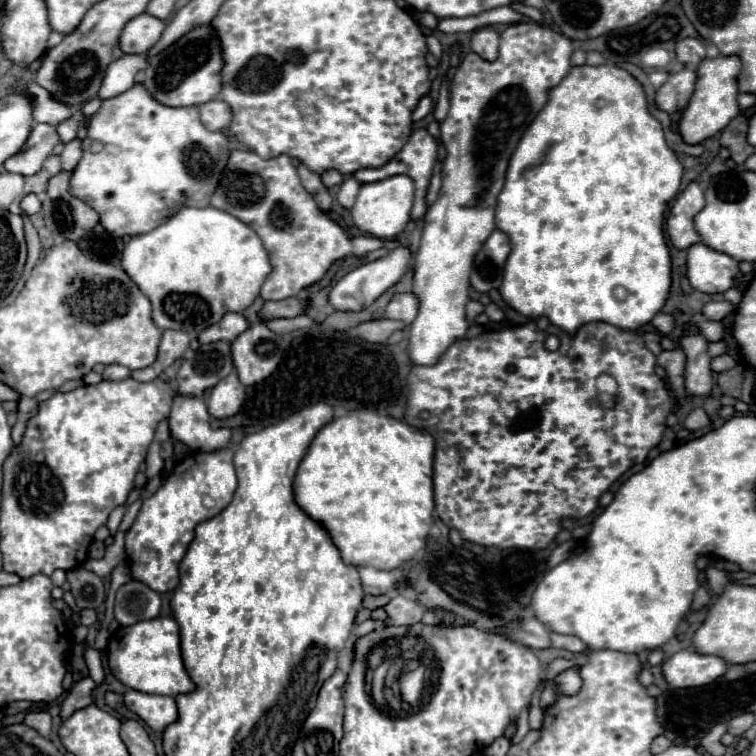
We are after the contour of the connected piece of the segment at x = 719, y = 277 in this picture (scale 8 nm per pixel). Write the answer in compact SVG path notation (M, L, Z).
M694 243L688 249L688 279L702 293L724 293L734 285L738 261L708 249L704 243Z

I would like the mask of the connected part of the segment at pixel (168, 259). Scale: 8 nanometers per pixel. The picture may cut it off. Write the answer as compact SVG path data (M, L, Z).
M184 207L172 219L158 225L154 231L132 237L122 251L122 267L132 281L152 303L152 321L160 329L178 329L190 335L198 335L210 325L218 323L228 311L242 313L260 295L264 279L270 275L272 265L268 253L256 235L256 231L214 207Z

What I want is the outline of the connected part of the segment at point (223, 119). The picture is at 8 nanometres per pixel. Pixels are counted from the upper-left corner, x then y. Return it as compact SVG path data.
M212 99L212 101L200 105L200 119L202 119L204 127L208 127L210 131L222 131L230 125L232 111L230 111L228 103L224 103L222 99Z

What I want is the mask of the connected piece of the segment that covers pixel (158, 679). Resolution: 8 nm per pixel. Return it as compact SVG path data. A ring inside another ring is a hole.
M156 617L118 629L108 643L108 667L126 687L142 693L184 695L196 689L180 655L180 629L174 617Z

